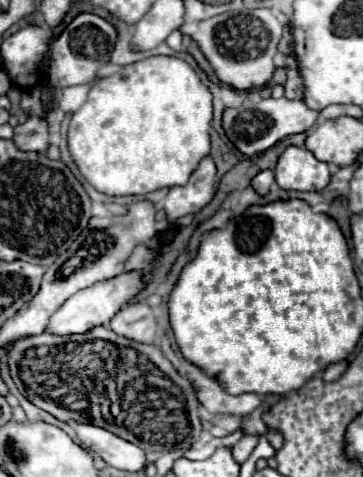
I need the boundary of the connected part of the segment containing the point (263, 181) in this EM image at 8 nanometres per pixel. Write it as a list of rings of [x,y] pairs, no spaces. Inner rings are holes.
[[[263,171],[257,179],[253,179],[253,187],[261,193],[261,195],[265,195],[269,189],[271,189],[271,185],[275,183],[275,177],[273,177],[273,171]]]

